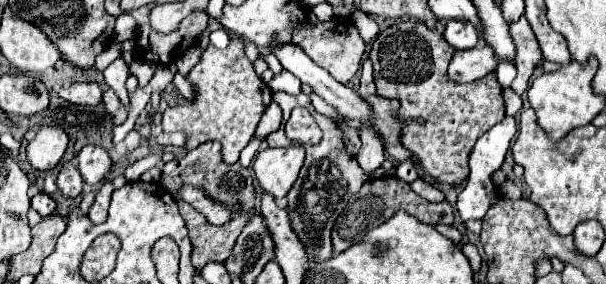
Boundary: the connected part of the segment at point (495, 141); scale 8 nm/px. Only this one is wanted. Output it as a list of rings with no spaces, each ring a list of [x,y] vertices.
[[[507,115],[503,121],[499,121],[493,129],[489,129],[489,133],[481,135],[481,139],[477,141],[477,145],[475,145],[475,149],[471,153],[471,159],[469,159],[471,173],[469,173],[467,185],[465,185],[465,189],[457,197],[457,209],[459,209],[459,215],[461,215],[463,221],[467,221],[467,219],[481,219],[489,211],[493,201],[497,201],[501,197],[499,189],[491,181],[491,173],[502,166],[515,131],[517,131],[515,119]]]

